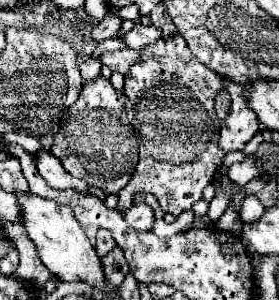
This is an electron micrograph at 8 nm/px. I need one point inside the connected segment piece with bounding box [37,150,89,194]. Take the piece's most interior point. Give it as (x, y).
(49, 167)

